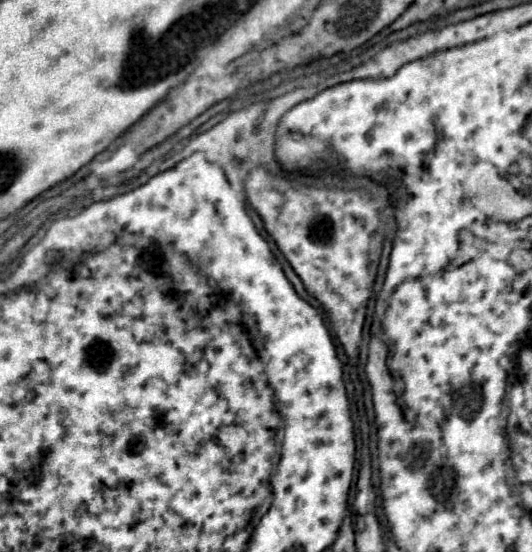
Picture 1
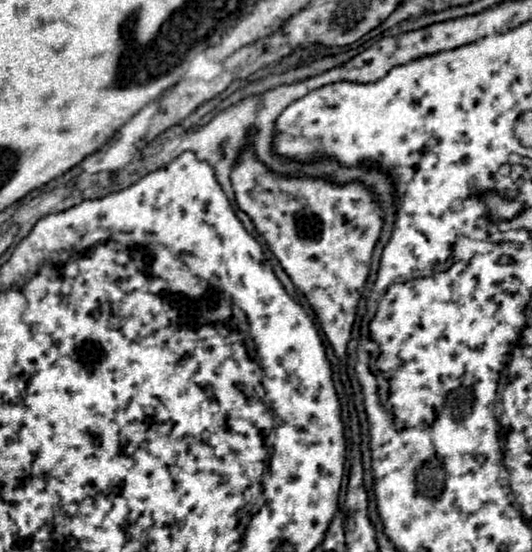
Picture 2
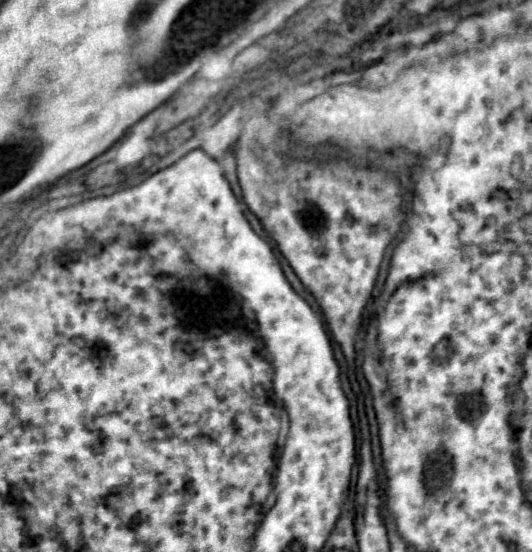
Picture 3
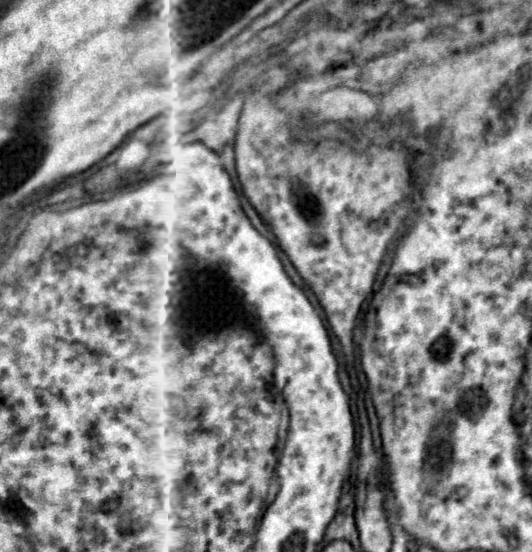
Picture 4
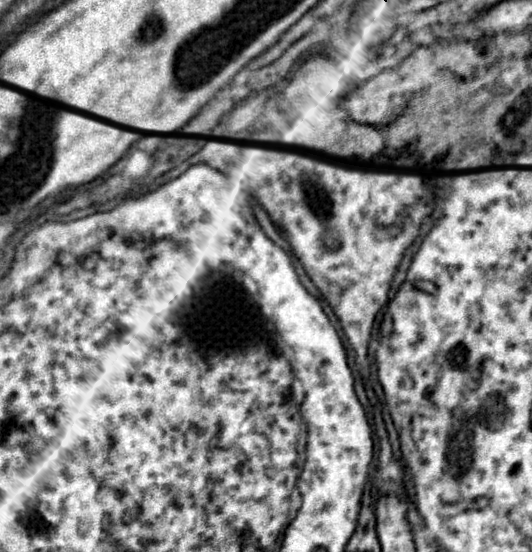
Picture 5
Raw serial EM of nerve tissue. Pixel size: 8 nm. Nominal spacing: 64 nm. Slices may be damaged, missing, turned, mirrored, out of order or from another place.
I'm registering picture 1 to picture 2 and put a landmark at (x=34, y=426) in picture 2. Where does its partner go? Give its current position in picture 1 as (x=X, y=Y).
(x=43, y=426)

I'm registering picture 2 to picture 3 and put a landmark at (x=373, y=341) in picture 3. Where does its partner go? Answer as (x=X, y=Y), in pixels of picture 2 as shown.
(x=364, y=342)

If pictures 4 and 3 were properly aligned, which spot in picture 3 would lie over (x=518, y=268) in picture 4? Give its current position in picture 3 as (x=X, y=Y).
(x=518, y=274)

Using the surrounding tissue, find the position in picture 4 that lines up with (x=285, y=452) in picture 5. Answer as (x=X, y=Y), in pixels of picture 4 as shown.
(x=265, y=436)

